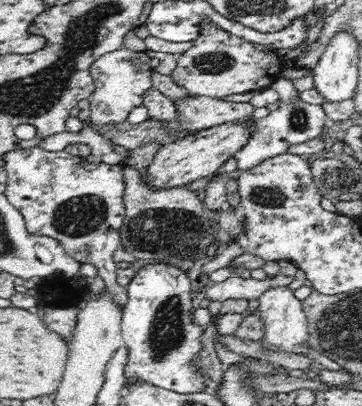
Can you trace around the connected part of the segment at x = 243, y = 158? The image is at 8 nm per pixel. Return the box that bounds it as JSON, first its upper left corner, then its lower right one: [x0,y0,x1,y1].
[235,76,327,172]

